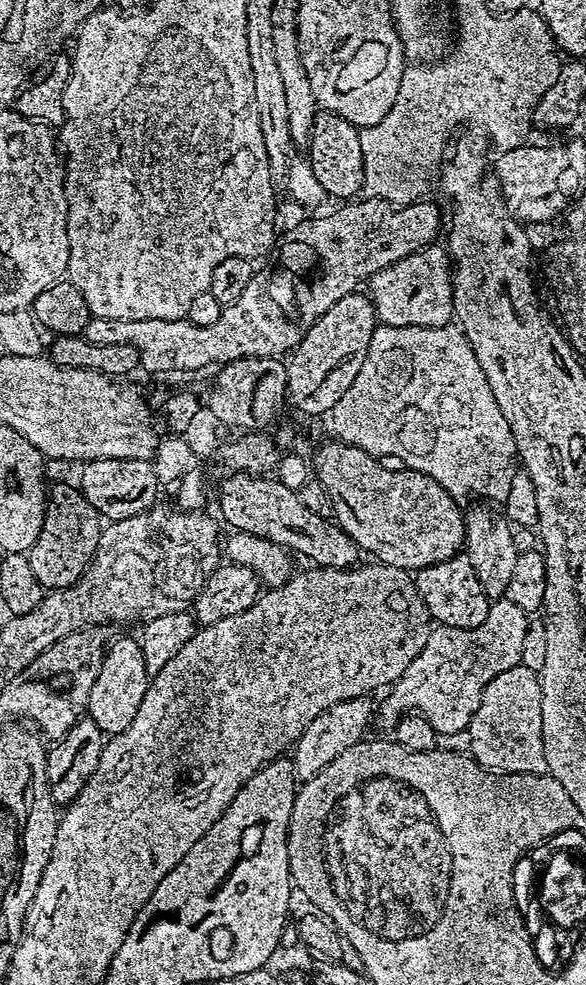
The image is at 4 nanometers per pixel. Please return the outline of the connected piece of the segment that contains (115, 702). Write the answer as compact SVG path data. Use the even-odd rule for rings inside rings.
M128 636L121 640L113 639L105 651L102 670L98 670L98 682L94 682L94 690L90 690L87 715L105 734L126 730L126 726L134 722L134 714L138 714L142 698L146 698L149 679L141 641L131 640Z

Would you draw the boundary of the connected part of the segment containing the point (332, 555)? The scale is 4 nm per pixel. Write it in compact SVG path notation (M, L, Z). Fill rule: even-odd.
M233 471L220 484L220 512L229 529L250 532L281 544L293 553L309 556L311 563L323 568L351 568L361 559L362 552L351 537L335 522L316 514L302 502L299 491L284 486L277 478Z

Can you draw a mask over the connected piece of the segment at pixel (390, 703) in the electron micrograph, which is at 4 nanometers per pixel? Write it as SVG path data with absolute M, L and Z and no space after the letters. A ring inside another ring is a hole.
M496 598L489 603L486 622L482 622L482 626L455 628L441 624L433 627L432 633L426 638L426 646L422 646L422 654L418 654L418 658L414 658L414 662L406 666L396 683L387 689L385 714L392 716L391 718L399 718L409 712L419 712L441 736L467 732L473 711L478 702L482 702L486 686L490 686L490 682L494 682L494 678L498 678L502 670L510 670L521 663L529 619L529 613L524 612L522 606L518 606L513 600Z

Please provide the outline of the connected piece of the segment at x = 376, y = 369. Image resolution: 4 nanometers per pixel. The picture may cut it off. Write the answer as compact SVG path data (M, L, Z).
M452 322L433 328L419 328L418 326L399 328L385 324L377 326L374 330L374 338L370 338L370 350L366 354L366 362L362 362L362 370L358 370L358 378L354 378L350 390L346 390L346 394L342 394L338 406L332 409L330 416L331 420L333 419L333 426L336 427L337 434L335 435L341 441L353 444L354 447L360 447L375 457L388 454L402 455L406 458L409 469L428 475L430 478L436 479L442 487L455 490L457 493L477 492L480 495L477 497L483 498L485 501L504 502L510 494L511 483L514 482L518 473L516 443L514 434L510 430L510 422L506 422L506 414L502 414L502 406L498 404L498 398L494 396L494 390L466 338L463 327Z

